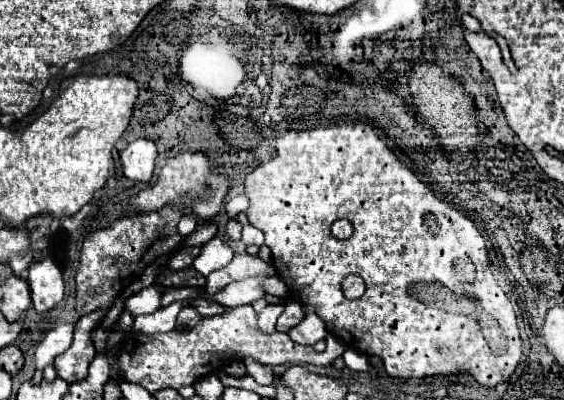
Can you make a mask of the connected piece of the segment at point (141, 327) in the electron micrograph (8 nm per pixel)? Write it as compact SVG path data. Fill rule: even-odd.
M183 299L183 301L175 301L155 313L149 313L149 315L139 315L135 317L135 323L133 323L133 331L135 333L145 333L145 335L151 335L151 333L163 333L163 331L171 331L173 329L173 323L177 319L177 313L191 305L195 299Z

